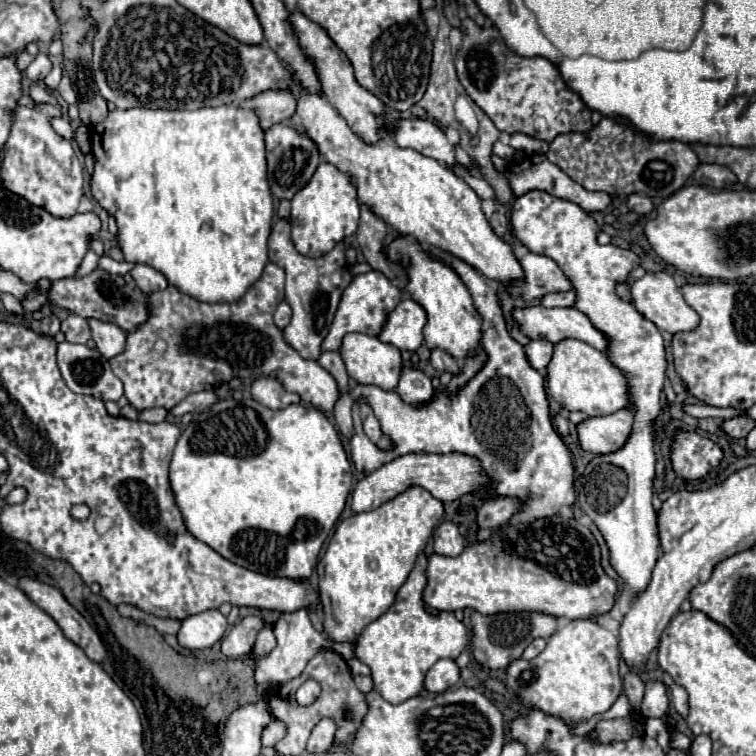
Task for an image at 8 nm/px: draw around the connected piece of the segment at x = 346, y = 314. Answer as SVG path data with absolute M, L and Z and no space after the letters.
M370 271L364 275L354 277L354 281L346 287L342 293L342 301L338 305L334 323L330 327L328 337L322 343L324 351L336 351L342 347L342 339L348 333L366 333L366 335L380 335L382 327L386 325L386 315L402 301L402 293L398 287L394 287L382 273Z

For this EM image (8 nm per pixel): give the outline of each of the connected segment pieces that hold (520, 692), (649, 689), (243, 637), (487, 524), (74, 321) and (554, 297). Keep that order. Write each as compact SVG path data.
M576 619L548 637L546 649L526 661L518 659L506 669L506 685L530 707L552 717L578 723L612 707L622 693L618 675L618 637L596 621Z
M658 681L648 683L646 685L646 693L644 693L644 701L640 707L640 713L644 717L664 717L668 709L668 695L666 695L666 687Z
M244 617L224 639L222 639L222 655L226 657L244 657L252 651L258 631L264 627L260 617Z
M494 497L478 509L478 525L480 529L494 529L508 523L522 509L522 501L518 497Z
M68 315L62 321L62 333L70 343L86 343L90 339L90 325L78 315Z
M574 291L550 293L550 295L544 295L540 301L542 301L544 307L574 307L576 295L574 295Z

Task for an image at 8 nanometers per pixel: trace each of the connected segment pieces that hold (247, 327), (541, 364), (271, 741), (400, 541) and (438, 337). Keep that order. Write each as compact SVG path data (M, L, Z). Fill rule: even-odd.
M268 263L260 275L260 279L246 291L246 295L234 303L204 303L190 295L184 295L174 285L168 285L164 291L150 295L150 317L148 321L138 327L134 333L128 333L126 349L124 353L110 359L114 375L124 383L124 395L126 399L138 409L148 407L164 407L172 409L176 407L186 395L192 395L196 391L206 391L210 387L216 387L218 383L226 383L234 377L240 377L242 381L254 381L258 377L276 377L282 381L286 391L298 393L304 403L310 403L318 407L320 411L334 411L334 403L338 401L338 383L336 379L320 367L316 361L302 359L282 337L280 329L274 325L272 315L278 307L278 303L284 301L284 271ZM158 339L166 341L166 351L158 355L154 351L154 343Z
M536 339L536 341L530 341L526 347L526 355L528 355L528 361L534 369L544 369L548 367L552 355L554 355L554 345L552 343L546 343L546 339Z
M272 721L266 729L264 729L264 735L262 735L262 745L276 745L286 733L286 727L282 721Z
M410 487L408 491L400 493L392 501L380 505L378 509L356 513L338 525L326 553L316 565L319 599L324 612L324 630L330 641L354 645L362 629L388 611L396 597L396 591L404 585L418 553L426 547L426 541L432 535L434 527L440 523L442 515L444 515L442 501L434 499L422 487Z
M396 239L388 249L386 255L390 259L400 259L408 273L408 291L412 293L412 299L420 303L428 315L428 323L424 327L424 341L428 349L442 349L450 353L458 361L466 361L474 355L476 349L480 349L482 341L482 317L478 315L478 309L472 303L472 297L462 283L462 279L454 273L452 267L444 265L442 261L430 257L426 249L418 243L410 243L406 239Z

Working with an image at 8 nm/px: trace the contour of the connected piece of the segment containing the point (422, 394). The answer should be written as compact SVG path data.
M404 369L396 391L404 403L414 405L414 407L422 407L422 405L430 403L436 395L436 389L432 387L430 377L426 377L418 369Z

